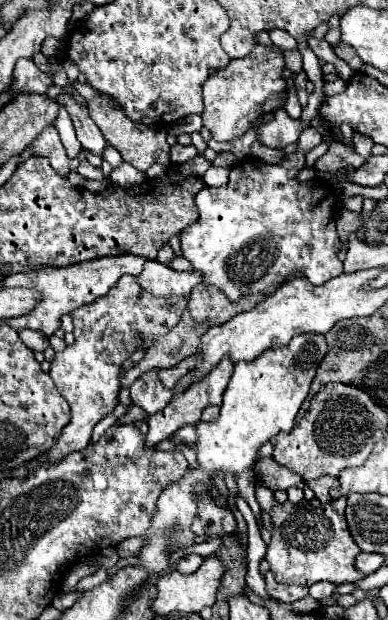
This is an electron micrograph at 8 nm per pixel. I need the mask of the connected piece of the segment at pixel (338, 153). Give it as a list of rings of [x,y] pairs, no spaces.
[[[332,142],[328,152],[316,160],[316,170],[320,172],[330,172],[330,174],[336,174],[338,170],[344,170],[344,168],[358,168],[366,162],[364,156],[356,154],[352,148],[348,148],[346,144],[342,142]]]

